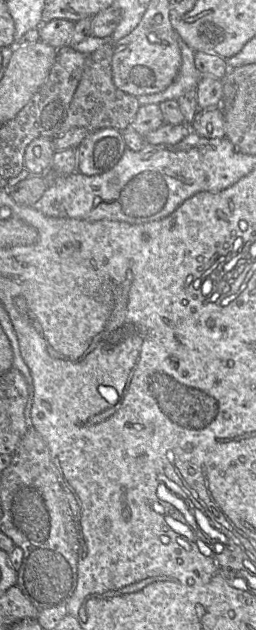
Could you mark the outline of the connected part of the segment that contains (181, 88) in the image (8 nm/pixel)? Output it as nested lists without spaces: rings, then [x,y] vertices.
[[[176,32],[176,40],[181,52],[181,66],[173,83],[164,91],[137,97],[140,105],[159,104],[167,100],[177,100],[187,91],[196,89],[202,75],[194,63],[195,51]]]

